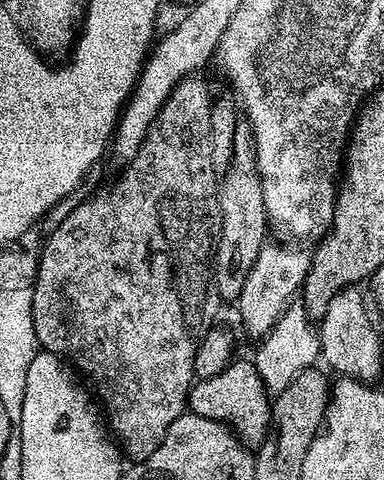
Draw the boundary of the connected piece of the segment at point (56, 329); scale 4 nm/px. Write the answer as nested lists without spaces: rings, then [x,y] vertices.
[[[194,74],[186,80],[180,80],[175,90],[171,90],[155,122],[151,122],[151,130],[147,130],[143,146],[139,146],[139,150],[129,159],[126,167],[129,169],[110,186],[109,192],[103,193],[101,197],[94,194],[79,206],[75,206],[71,215],[63,218],[55,231],[44,237],[45,245],[39,248],[37,280],[32,286],[33,321],[38,345],[46,352],[54,352],[56,356],[64,358],[90,385],[93,383],[97,387],[96,395],[99,397],[107,427],[122,453],[128,459],[130,456],[130,461],[133,462],[147,459],[159,446],[159,442],[163,442],[171,422],[175,422],[175,418],[179,418],[186,411],[189,389],[195,383],[195,350],[208,328],[214,327],[216,320],[213,319],[217,316],[217,304],[219,305],[217,291],[213,289],[213,255],[217,252],[217,239],[221,237],[221,211],[217,201],[219,173],[213,168],[211,138],[211,110],[215,96],[214,93],[209,93],[208,82],[200,80],[201,78]]]

